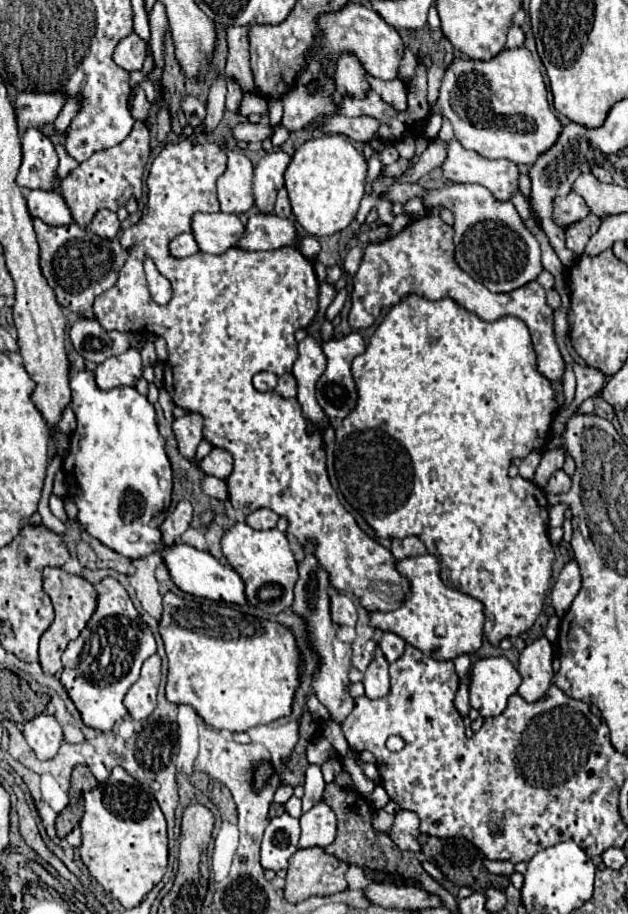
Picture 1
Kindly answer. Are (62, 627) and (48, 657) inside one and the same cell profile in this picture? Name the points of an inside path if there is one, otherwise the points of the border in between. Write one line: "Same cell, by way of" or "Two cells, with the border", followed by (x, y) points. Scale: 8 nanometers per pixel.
Same cell, by way of (50, 643)

